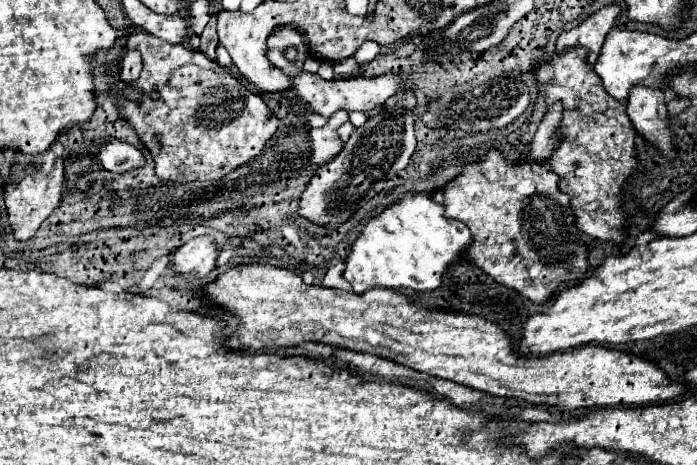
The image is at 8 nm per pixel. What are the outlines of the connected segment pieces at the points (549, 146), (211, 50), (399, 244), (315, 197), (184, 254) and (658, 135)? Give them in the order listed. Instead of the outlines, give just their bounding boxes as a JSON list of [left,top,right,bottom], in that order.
[[530,104,562,162],[200,15,218,58],[344,192,470,294],[298,90,416,228],[172,236,220,278],[626,86,674,156]]

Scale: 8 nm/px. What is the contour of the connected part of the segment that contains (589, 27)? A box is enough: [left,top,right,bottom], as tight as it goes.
[556,4,620,62]

